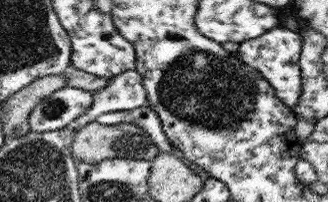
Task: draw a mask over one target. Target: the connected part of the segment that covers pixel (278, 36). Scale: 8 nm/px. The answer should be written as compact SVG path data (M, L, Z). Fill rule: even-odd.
M281 27L267 31L261 37L255 37L255 39L240 43L237 52L240 61L256 70L269 83L275 96L291 109L300 99L302 87L300 71L301 41L303 41L301 34Z

